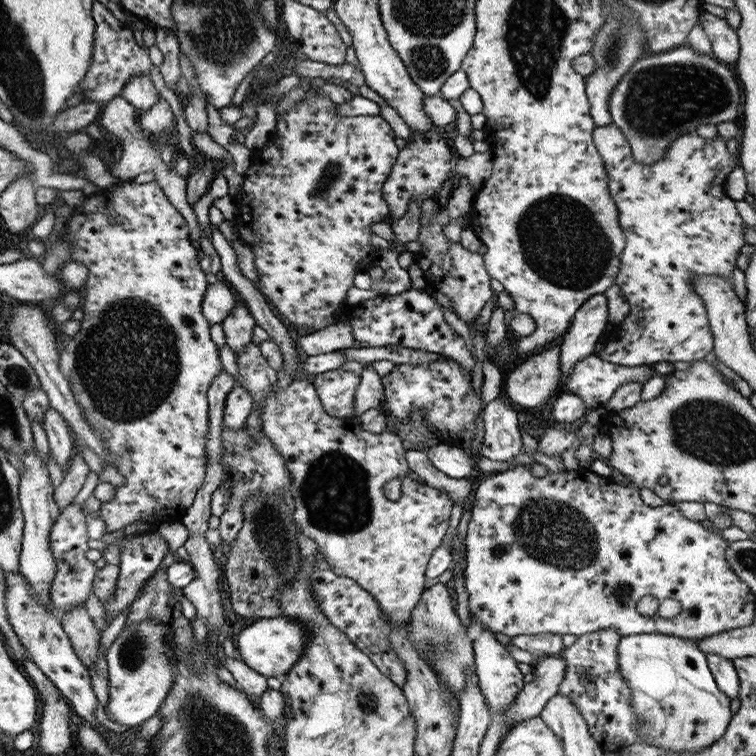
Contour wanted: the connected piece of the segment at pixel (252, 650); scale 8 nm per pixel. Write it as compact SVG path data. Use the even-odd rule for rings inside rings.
M286 617L257 619L241 630L237 637L236 658L261 676L282 678L298 662L305 650L309 631L297 623L297 620Z

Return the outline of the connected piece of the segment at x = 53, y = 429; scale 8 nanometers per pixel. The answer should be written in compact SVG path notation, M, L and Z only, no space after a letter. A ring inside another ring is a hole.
M48 406L41 427L46 434L49 453L57 466L64 472L68 469L75 441L66 420L54 409Z

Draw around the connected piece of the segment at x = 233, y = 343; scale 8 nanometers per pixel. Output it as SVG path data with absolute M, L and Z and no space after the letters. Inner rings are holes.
M235 300L229 314L220 322L224 332L226 345L233 351L240 351L251 343L252 328L255 326L253 317L241 301Z

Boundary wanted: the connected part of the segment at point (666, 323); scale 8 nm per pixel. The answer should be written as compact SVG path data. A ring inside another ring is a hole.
M613 124L594 128L592 130L592 142L605 168L608 193L617 207L618 223L625 237L625 247L621 255L619 255L620 263L614 284L617 284L629 305L627 315L625 315L623 321L616 327L619 337L605 340L604 347L595 352L595 355L601 358L601 360L606 360L611 364L619 366L644 366L655 363L692 363L693 361L699 361L703 356L707 356L712 351L713 335L711 334L708 318L706 317L704 304L702 304L701 299L693 292L691 276L704 274L719 275L720 277L727 277L732 282L731 270L735 265L740 248L745 246L744 232L742 230L747 226L743 224L741 217L737 214L733 205L734 200L727 197L724 191L729 173L733 170L734 166L737 166L737 158L728 154L724 141L718 134L711 140L703 140L695 132L681 135L681 137L673 139L669 143L669 147L667 147L663 158L659 158L648 165L633 160L629 144L625 141L625 137L621 135L621 130L617 129Z

